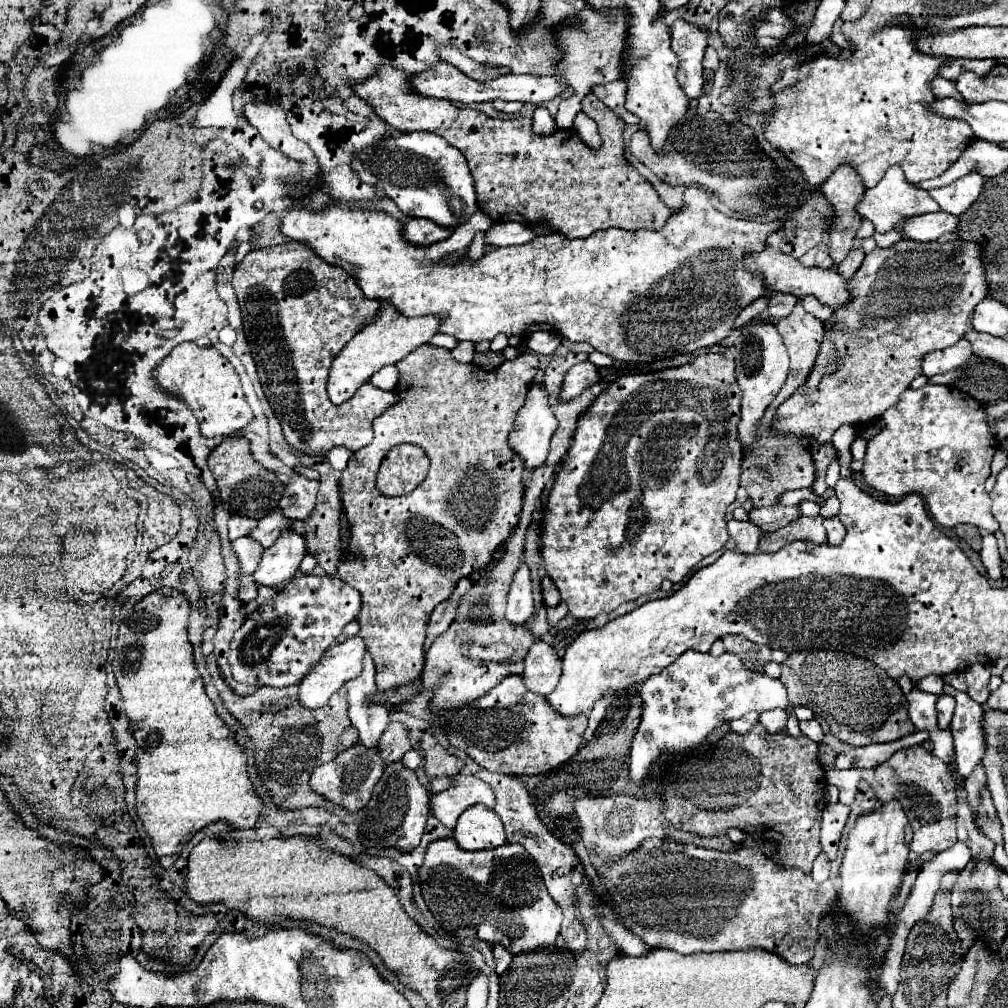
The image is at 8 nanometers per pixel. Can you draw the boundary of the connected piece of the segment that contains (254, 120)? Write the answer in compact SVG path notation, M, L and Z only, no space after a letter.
M247 102L243 106L243 116L247 118L247 122L251 126L257 128L257 132L261 134L261 138L275 150L279 150L281 154L285 154L287 158L299 162L303 166L303 184L313 186L317 182L317 158L313 154L313 150L297 140L291 134L289 122L285 118L285 110L275 104L275 102Z

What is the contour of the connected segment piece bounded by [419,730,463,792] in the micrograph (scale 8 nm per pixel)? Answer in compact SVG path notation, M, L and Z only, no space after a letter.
M429 730L423 732L419 746L425 752L425 774L429 778L431 792L441 792L449 784L449 778L461 772L463 760L449 754L441 744L437 744Z

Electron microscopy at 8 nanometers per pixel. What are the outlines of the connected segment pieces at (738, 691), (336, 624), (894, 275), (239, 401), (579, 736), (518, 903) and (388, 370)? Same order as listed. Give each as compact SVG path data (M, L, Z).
M687 650L685 654L681 654L677 658L677 662L667 666L661 674L649 676L645 682L637 684L637 692L643 700L641 724L637 728L637 734L635 734L633 746L631 746L631 778L633 778L633 782L637 782L637 786L643 784L643 780L651 772L653 762L657 762L665 750L667 752L689 750L689 748L701 744L709 736L709 732L715 730L717 726L721 726L723 722L741 718L747 712L765 712L765 710L773 710L773 708L787 710L789 708L787 690L779 680L775 680L767 674L757 674L757 672L747 670L743 666L743 662L735 654L729 654L729 652L715 658L711 654Z
M297 574L269 602L261 604L235 632L229 646L233 678L243 684L285 688L301 682L305 670L325 654L345 624L361 610L361 596L341 578Z
M899 240L889 248L875 248L867 254L857 274L849 280L853 302L835 312L835 326L821 344L809 382L797 396L779 406L777 430L797 434L809 442L829 442L839 426L861 426L895 406L913 378L921 376L921 358L931 350L941 350L961 340L973 328L971 316L975 306L987 296L979 248L973 242L963 244L963 248L955 250L955 242Z
M183 342L175 346L171 354L167 354L167 358L153 370L153 378L161 390L183 400L187 408L193 410L205 438L231 436L253 420L237 372L215 348L199 348L193 342Z
M505 676L495 688L491 688L487 694L481 698L455 708L451 712L445 712L445 722L443 730L447 734L447 740L453 748L467 752L477 764L491 772L499 774L523 774L523 776L535 776L549 772L557 768L559 764L567 762L583 742L583 732L587 728L587 718L577 716L577 718L557 718L553 710L549 710L549 702L541 698L539 694L533 694L521 686L521 676Z
M451 836L433 840L427 846L425 860L419 868L419 884L421 884L421 894L425 898L425 904L435 916L437 924L459 940L479 938L493 946L501 944L511 954L525 954L541 946L553 946L559 934L561 908L549 896L537 864L533 862L533 858L529 858L529 854L525 854L523 846L503 844L493 850L467 852L461 850Z
M395 365L384 366L370 378L373 385L385 391L393 391L398 381L399 371Z

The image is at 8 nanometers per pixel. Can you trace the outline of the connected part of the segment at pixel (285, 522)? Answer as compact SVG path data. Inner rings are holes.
M273 512L273 514L267 514L265 518L261 518L249 536L253 540L257 540L263 548L269 548L277 540L277 534L281 534L281 530L285 530L285 526L293 528L293 524L295 522L289 522L289 518L285 518L281 512Z

